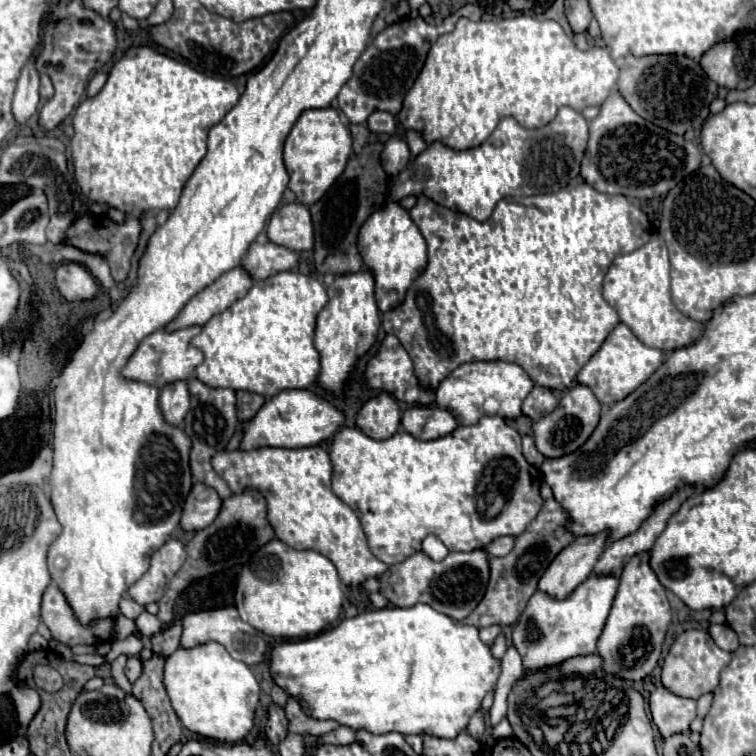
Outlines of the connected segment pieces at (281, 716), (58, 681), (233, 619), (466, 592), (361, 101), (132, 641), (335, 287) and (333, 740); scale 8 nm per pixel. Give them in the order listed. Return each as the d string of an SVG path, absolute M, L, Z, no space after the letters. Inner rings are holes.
M271 702L267 708L267 722L265 722L265 734L269 742L277 746L289 734L287 728L289 728L289 720L285 716L285 708Z
M37 666L35 668L35 684L45 692L57 692L63 686L61 674L51 666Z
M227 606L227 608L217 608L217 610L205 610L205 612L197 612L197 614L187 614L183 618L183 634L181 634L181 644L183 648L193 648L199 644L207 644L207 642L219 642L227 648L227 652L235 658L235 660L243 660L245 664L253 666L265 660L267 654L267 642L261 638L263 634L259 630L255 630L251 624L243 622L239 618L239 612L235 606Z
M483 550L451 552L441 562L435 562L423 552L417 552L405 562L393 564L383 576L379 576L381 594L387 598L389 604L405 608L423 602L455 620L463 620L475 610L475 606L485 594L487 580L489 580L489 560Z
M465 4L463 8L457 10L457 14L451 14L449 18L445 18L441 26L431 26L421 16L417 16L417 18L399 20L399 22L387 26L381 34L377 34L373 38L373 42L367 46L367 50L355 62L351 80L341 88L341 92L337 96L339 108L349 118L349 122L363 124L375 110L385 110L385 112L391 112L393 116L397 116L403 106L403 98L405 98L407 90L413 86L417 74L423 68L429 46L441 34L451 32L459 16L479 20L481 10L473 4Z
M129 636L125 640L115 640L111 646L111 652L107 654L107 662L113 662L119 654L127 654L127 656L135 656L143 650L143 642L135 636Z
M359 270L353 274L335 276L333 284L327 288L329 304L317 316L315 348L321 354L321 374L319 384L325 390L341 394L345 380L349 378L355 362L373 346L379 330L379 308L373 296L375 280L371 270Z
M339 726L337 730L333 730L325 736L323 744L351 744L351 742L355 742L355 732L349 730L349 728Z

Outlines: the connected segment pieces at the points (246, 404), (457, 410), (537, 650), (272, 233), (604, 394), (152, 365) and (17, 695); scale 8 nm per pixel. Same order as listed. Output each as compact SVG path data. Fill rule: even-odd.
M237 392L237 416L241 422L251 420L259 408L265 404L265 398L261 394L253 392Z
M465 362L459 368L455 368L437 388L437 406L447 408L459 424L475 424L483 415L499 415L503 418L517 418L521 416L521 402L531 392L533 380L529 374L515 362Z
M591 574L565 600L557 600L551 594L537 590L535 596L531 596L531 600L527 602L523 616L519 616L511 634L513 644L523 658L523 668L537 670L545 666L555 666L579 654L595 654L597 640L603 632L611 604L615 600L617 586L617 576Z
M299 202L281 206L279 210L273 212L267 226L267 234L269 234L269 240L279 246L285 246L297 252L311 250L315 244L315 238L313 238L309 208Z
M617 324L611 330L611 334L605 338L601 348L581 368L581 372L577 374L577 382L587 384L591 388L591 392L595 392L595 396L601 404L611 406L611 404L627 398L635 388L639 388L639 384L643 384L661 366L661 362L663 362L661 350L645 346L643 342L639 342L635 338L635 334L625 324Z
M201 326L179 328L173 332L167 332L165 328L161 328L159 332L153 332L139 344L137 352L131 356L131 360L123 368L123 376L131 378L131 380L149 382L157 388L163 388L165 384L175 382L175 380L187 380L191 376L191 372L203 362L203 352L199 348L191 346L191 338L197 336L199 332L201 332Z
M15 686L11 690L11 698L15 702L15 708L17 708L17 718L19 718L19 724L25 728L31 718L37 714L39 706L41 706L41 696L37 690L33 688L21 688L21 686Z

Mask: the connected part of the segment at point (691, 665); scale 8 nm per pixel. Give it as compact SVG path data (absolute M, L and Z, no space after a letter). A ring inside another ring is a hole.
M687 630L681 636L677 636L677 640L673 642L665 662L663 662L663 672L661 672L661 680L663 686L671 692L675 692L677 696L685 696L685 698L699 698L707 692L713 692L719 686L719 672L729 664L731 654L721 650L713 638L709 636L707 630Z

